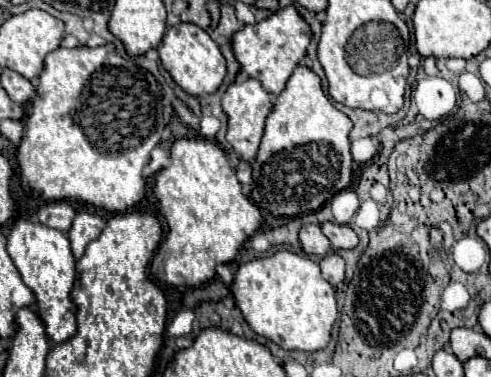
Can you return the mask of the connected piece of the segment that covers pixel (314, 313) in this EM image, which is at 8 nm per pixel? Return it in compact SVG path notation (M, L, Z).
M279 250L239 266L231 290L247 324L283 350L317 352L329 344L333 324L339 316L335 288L323 280L315 260Z

